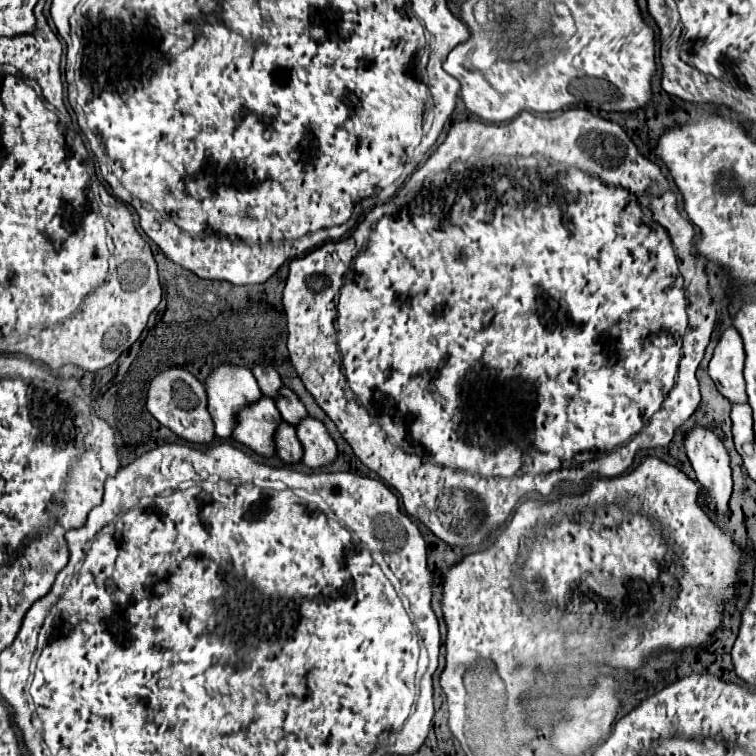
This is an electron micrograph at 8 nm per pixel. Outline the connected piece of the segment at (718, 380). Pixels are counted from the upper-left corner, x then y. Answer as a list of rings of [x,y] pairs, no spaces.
[[[729,327],[715,347],[713,359],[709,363],[709,377],[715,381],[717,391],[731,403],[747,403],[743,363],[743,341],[737,329]]]

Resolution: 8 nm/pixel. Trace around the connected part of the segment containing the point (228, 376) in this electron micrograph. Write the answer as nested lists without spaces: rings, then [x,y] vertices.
[[[221,365],[217,367],[205,381],[205,391],[209,397],[209,413],[215,421],[215,433],[219,439],[231,439],[233,429],[237,425],[237,415],[241,409],[245,409],[247,405],[253,405],[257,399],[263,397],[253,373],[245,367],[237,367],[237,365]]]

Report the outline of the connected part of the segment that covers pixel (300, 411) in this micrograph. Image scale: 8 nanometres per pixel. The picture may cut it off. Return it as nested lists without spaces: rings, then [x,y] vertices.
[[[283,387],[281,391],[279,391],[279,397],[275,399],[275,403],[277,403],[277,409],[281,411],[281,415],[283,415],[283,419],[289,423],[289,425],[297,425],[297,421],[303,421],[303,417],[307,417],[307,409],[305,409],[305,405],[299,401],[299,397],[291,391],[291,389],[287,389],[287,387]]]

